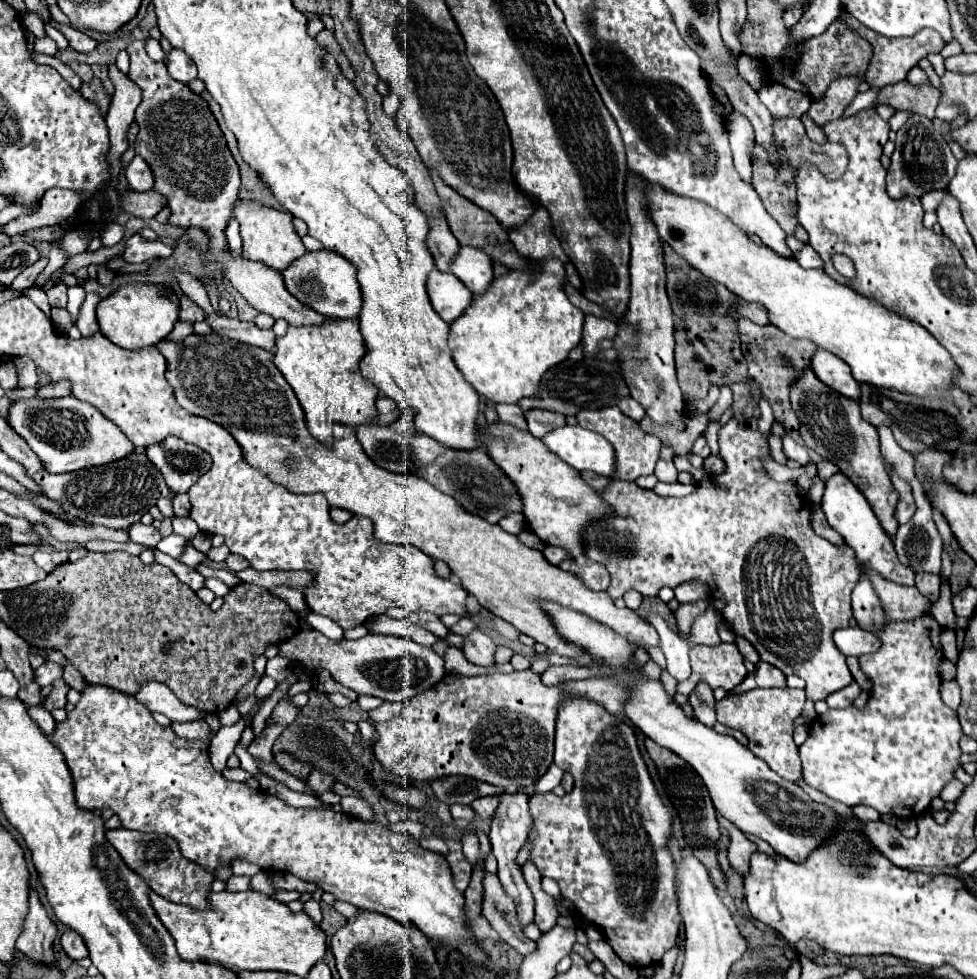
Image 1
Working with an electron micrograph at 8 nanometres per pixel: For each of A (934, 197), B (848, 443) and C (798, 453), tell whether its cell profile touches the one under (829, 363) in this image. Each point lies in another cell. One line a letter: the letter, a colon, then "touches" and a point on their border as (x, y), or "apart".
A: apart
B: touches (831, 387)
C: apart

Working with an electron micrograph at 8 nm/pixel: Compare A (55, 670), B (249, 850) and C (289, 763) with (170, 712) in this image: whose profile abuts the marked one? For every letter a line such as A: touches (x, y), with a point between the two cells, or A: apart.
A: apart
B: touches (142, 704)
C: apart

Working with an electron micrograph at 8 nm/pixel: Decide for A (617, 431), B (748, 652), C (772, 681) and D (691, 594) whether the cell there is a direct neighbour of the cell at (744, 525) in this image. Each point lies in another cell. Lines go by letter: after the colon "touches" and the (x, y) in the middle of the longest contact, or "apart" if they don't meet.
A: touches (623, 480)
B: touches (751, 645)
C: touches (775, 666)
D: touches (697, 581)

